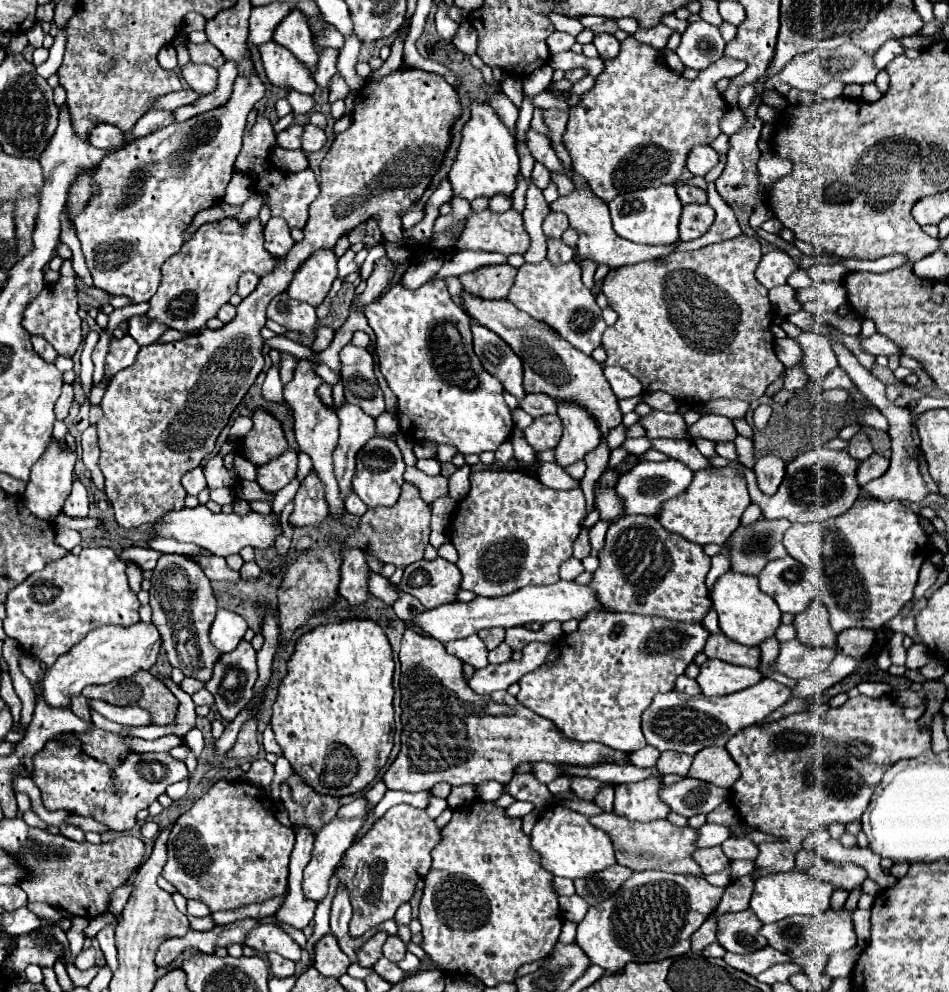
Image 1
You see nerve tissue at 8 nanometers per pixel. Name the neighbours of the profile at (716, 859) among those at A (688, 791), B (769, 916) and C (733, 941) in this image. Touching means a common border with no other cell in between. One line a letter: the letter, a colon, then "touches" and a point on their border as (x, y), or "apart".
A: apart
B: apart
C: apart

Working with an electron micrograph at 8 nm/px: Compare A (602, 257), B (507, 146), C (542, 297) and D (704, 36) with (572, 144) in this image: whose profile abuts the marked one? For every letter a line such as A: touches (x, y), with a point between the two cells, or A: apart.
A: touches (589, 186)
B: apart
C: apart
D: touches (711, 63)

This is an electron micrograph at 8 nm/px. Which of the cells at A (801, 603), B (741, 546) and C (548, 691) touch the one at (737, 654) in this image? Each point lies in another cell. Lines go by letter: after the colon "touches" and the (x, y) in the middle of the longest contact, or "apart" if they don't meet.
A: apart
B: apart
C: touches (705, 643)

